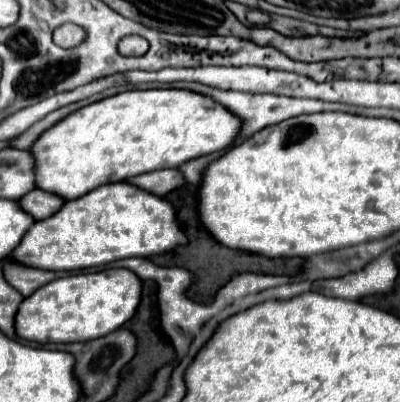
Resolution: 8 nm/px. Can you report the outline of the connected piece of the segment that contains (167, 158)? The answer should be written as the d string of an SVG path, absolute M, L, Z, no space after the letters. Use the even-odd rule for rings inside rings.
M147 89L117 93L71 113L35 141L31 153L35 155L37 165L37 187L63 199L79 199L107 183L127 181L141 173L151 173L159 169L177 169L191 159L225 151L237 141L239 133L241 117L237 117L235 113L227 113L227 107L195 91Z

